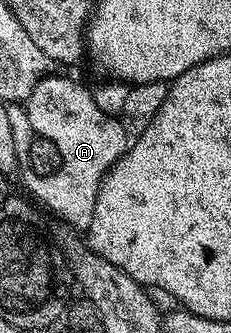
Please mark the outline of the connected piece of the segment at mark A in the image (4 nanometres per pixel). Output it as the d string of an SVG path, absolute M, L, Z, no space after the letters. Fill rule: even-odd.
M54 75L38 80L29 99L24 103L24 109L26 109L26 117L29 123L27 126L29 127L29 130L35 133L36 136L52 140L52 142L60 149L61 155L61 167L55 173L48 176L33 174L30 177L31 180L28 183L29 191L41 202L38 202L41 206L46 205L60 216L65 216L70 224L80 227L80 229L86 229L89 223L92 222L94 204L97 202L98 191L100 190L100 185L104 176L109 172L112 166L114 166L119 159L124 156L124 152L130 144L130 135L125 131L125 128L122 127L119 118L115 114L110 115L108 112L104 111L103 107L96 102L95 97L84 86L82 86L80 82L70 78L70 75Z

